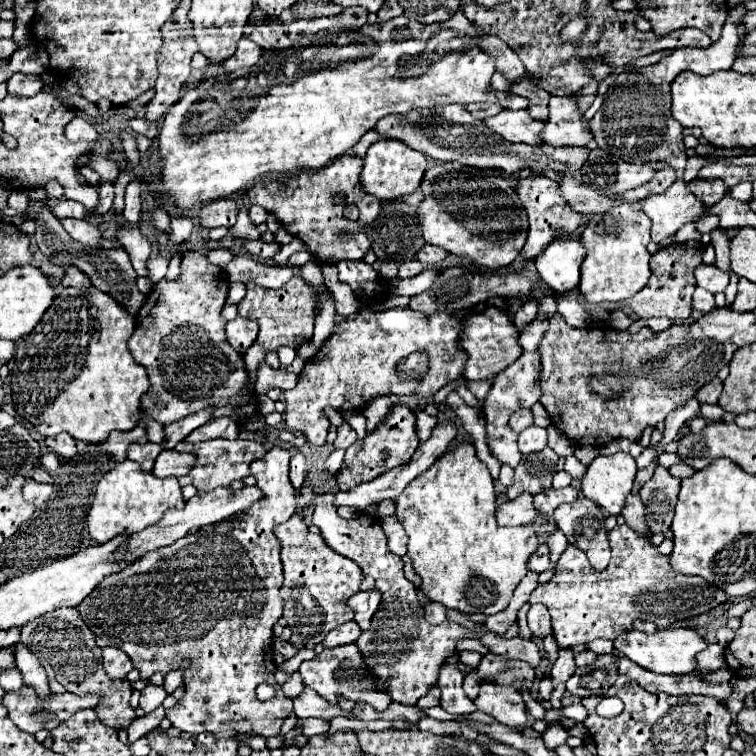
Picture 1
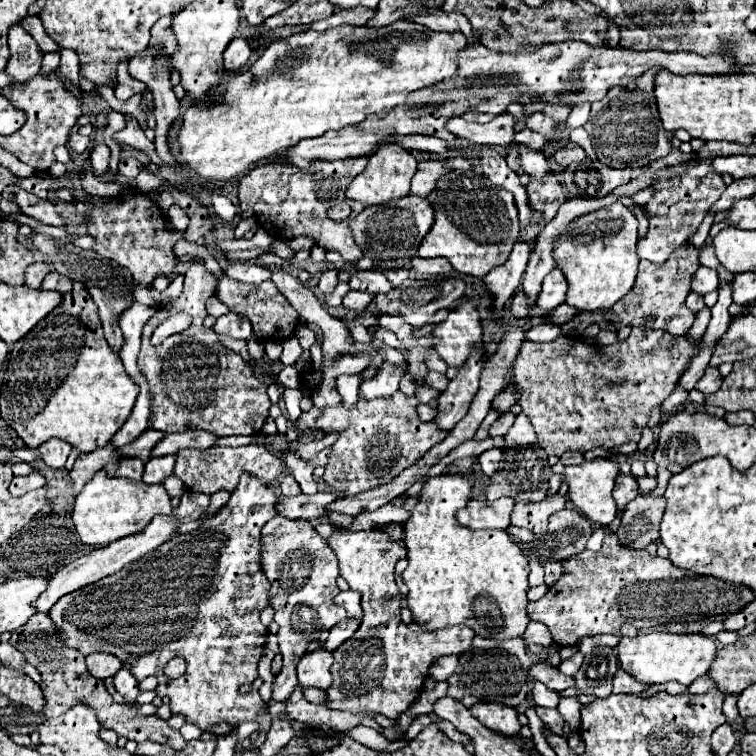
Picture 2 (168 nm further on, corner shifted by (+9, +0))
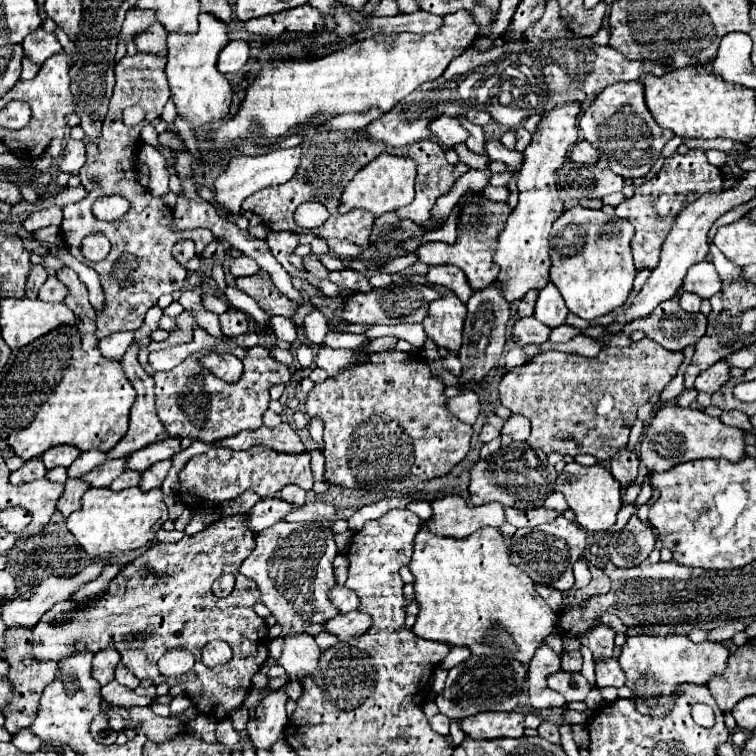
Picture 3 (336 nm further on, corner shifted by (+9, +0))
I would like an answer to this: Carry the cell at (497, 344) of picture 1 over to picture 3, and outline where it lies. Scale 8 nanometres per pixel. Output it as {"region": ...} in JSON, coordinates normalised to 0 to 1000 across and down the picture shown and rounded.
{"region":[[[597,385],[586,388],[581,396],[567,401],[565,419],[560,422],[562,440],[575,451],[578,459],[604,467],[610,459],[615,411],[615,403]]]}

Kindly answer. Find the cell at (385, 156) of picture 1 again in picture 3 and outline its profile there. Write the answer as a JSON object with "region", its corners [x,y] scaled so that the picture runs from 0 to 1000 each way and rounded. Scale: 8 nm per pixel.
{"region":[[[507,202],[504,208],[499,208],[496,213],[491,213],[488,218],[483,218],[456,247],[454,258],[451,258],[451,271],[448,279],[451,282],[462,282],[464,276],[483,276],[488,282],[493,282],[496,287],[504,287],[507,282],[515,279],[525,279],[528,274],[536,274],[546,266],[549,261],[549,216],[541,208],[522,208],[522,205],[512,205]]]}

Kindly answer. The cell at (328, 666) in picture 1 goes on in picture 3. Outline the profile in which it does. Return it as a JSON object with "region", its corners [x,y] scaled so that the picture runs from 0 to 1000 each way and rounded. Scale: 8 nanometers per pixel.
{"region":[[[382,835],[382,840],[374,840],[374,864],[372,864],[372,869],[369,869],[366,877],[380,888],[380,893],[385,898],[393,898],[401,890],[419,888],[422,869],[425,869],[425,858],[419,856],[414,840],[409,840],[409,837],[393,837],[393,840],[388,840],[388,835]]]}

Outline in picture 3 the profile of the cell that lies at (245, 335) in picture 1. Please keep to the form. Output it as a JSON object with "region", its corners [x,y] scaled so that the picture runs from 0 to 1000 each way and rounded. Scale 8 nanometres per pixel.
{"region":[[[300,409],[295,417],[290,417],[290,422],[292,422],[292,435],[298,446],[316,446],[329,438],[327,417],[313,409]]]}

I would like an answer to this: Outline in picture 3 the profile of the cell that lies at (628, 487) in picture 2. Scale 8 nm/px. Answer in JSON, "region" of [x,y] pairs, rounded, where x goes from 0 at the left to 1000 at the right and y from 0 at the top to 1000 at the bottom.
{"region":[[[827,591],[827,594],[816,597],[806,610],[808,610],[808,626],[821,642],[829,642],[829,639],[840,636],[843,618],[845,618],[845,604],[837,594]]]}

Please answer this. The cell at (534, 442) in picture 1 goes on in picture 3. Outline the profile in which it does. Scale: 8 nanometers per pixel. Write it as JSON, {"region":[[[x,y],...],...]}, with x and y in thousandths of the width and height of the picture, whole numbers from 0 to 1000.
{"region":[[[676,549],[673,554],[668,554],[668,562],[663,567],[665,575],[676,575],[681,583],[694,583],[700,578],[700,570],[702,570],[700,554],[689,549]]]}

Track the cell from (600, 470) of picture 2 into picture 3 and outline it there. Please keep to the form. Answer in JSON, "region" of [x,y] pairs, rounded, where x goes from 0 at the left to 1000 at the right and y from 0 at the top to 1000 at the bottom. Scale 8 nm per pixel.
{"region":[[[761,610],[750,612],[737,631],[734,649],[750,660],[753,673],[763,684],[763,694],[769,694],[771,700],[803,702],[808,694],[813,694],[816,676],[821,673],[821,639],[816,639],[816,634],[811,634],[811,628],[798,615],[790,612],[782,618],[771,618]]]}

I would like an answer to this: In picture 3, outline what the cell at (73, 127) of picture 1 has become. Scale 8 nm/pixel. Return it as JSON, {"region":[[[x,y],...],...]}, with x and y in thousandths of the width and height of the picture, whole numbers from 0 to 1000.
{"region":[[[89,184],[86,194],[83,194],[83,210],[81,210],[81,218],[78,218],[81,229],[99,231],[99,229],[104,229],[110,216],[112,216],[112,192],[110,192],[110,187]]]}

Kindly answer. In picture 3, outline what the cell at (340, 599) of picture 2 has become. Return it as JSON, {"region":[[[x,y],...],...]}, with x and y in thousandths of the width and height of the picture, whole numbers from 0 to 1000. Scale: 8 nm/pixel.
{"region":[[[443,774],[440,782],[435,782],[435,795],[448,806],[448,811],[462,811],[475,803],[472,787],[454,774]]]}

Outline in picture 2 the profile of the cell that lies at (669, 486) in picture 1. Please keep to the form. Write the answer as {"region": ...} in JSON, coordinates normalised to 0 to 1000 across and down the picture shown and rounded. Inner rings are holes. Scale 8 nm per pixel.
{"region":[[[843,655],[821,681],[816,708],[800,708],[795,729],[771,729],[769,734],[747,739],[742,745],[745,758],[739,769],[713,795],[697,798],[700,816],[721,824],[729,835],[729,845],[737,853],[763,853],[769,843],[792,837],[819,840],[819,832],[827,821],[840,827],[843,832],[858,832],[888,821],[925,821],[933,816],[978,808],[999,792],[996,782],[983,774],[919,761],[914,755],[893,750],[885,739],[861,737],[853,724],[872,713],[877,673],[877,655]],[[816,710],[824,721],[816,716]]]}

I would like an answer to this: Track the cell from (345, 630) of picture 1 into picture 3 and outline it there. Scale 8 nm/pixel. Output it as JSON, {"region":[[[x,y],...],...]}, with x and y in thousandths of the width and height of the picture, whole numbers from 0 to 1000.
{"region":[[[464,808],[464,811],[435,819],[435,824],[430,824],[430,832],[435,837],[446,840],[448,848],[462,848],[464,843],[472,843],[472,840],[480,840],[483,835],[488,835],[491,824],[493,821],[488,819],[488,813],[483,813],[478,808]]]}

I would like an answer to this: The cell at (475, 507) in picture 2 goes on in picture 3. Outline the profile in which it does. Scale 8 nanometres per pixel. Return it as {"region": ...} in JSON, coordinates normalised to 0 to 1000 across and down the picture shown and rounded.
{"region":[[[607,655],[573,660],[570,673],[573,673],[570,687],[557,689],[557,697],[583,710],[618,713],[636,697],[663,697],[668,692],[663,665],[626,671]]]}

